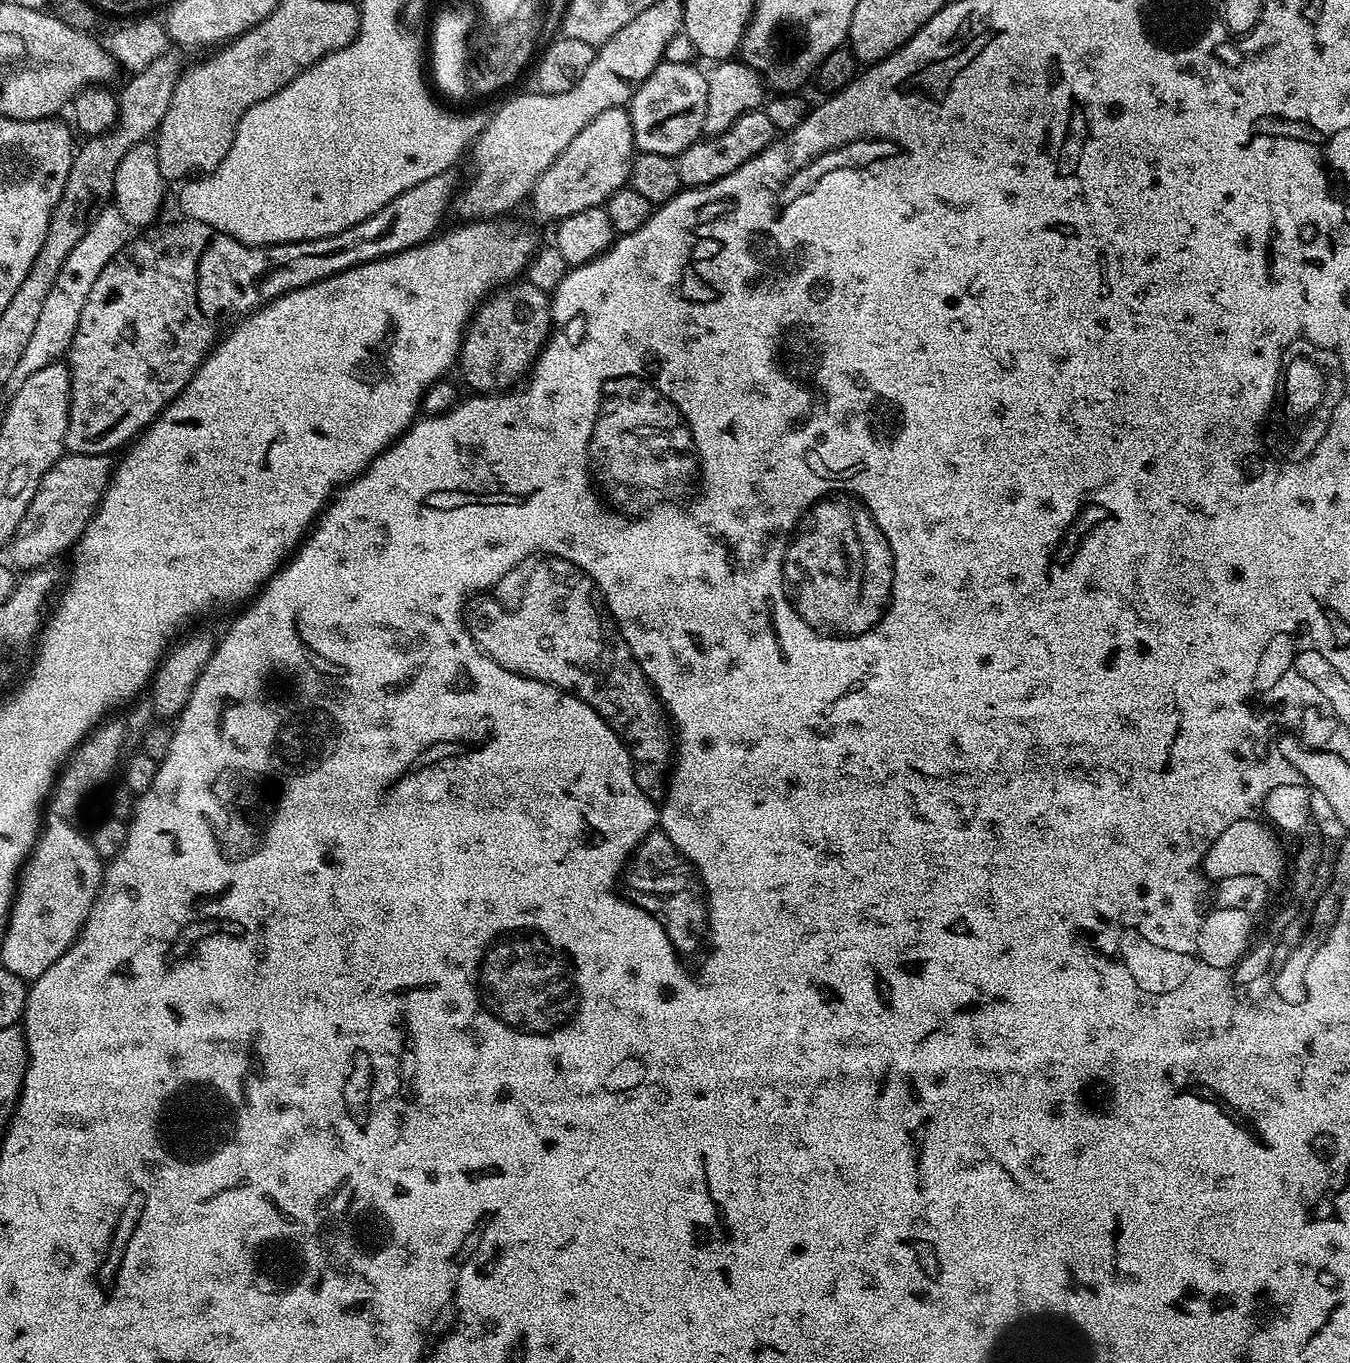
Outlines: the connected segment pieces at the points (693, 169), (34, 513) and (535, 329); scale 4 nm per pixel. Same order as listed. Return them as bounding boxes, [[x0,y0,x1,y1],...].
[[675,110,778,188],[7,452,113,570],[458,282,551,393]]

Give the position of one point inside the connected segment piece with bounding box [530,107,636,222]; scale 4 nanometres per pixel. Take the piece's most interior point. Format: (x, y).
(597, 163)

